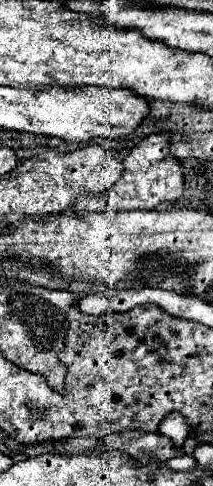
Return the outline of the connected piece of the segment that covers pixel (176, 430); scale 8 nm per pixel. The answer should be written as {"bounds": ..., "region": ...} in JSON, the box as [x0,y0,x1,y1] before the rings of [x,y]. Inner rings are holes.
{"bounds":[159,414,189,450],"region":[[[169,414],[161,424],[159,424],[159,432],[165,434],[167,438],[173,440],[175,448],[181,450],[183,448],[183,440],[189,432],[189,426],[185,424],[185,418],[181,418],[181,414]]]}

